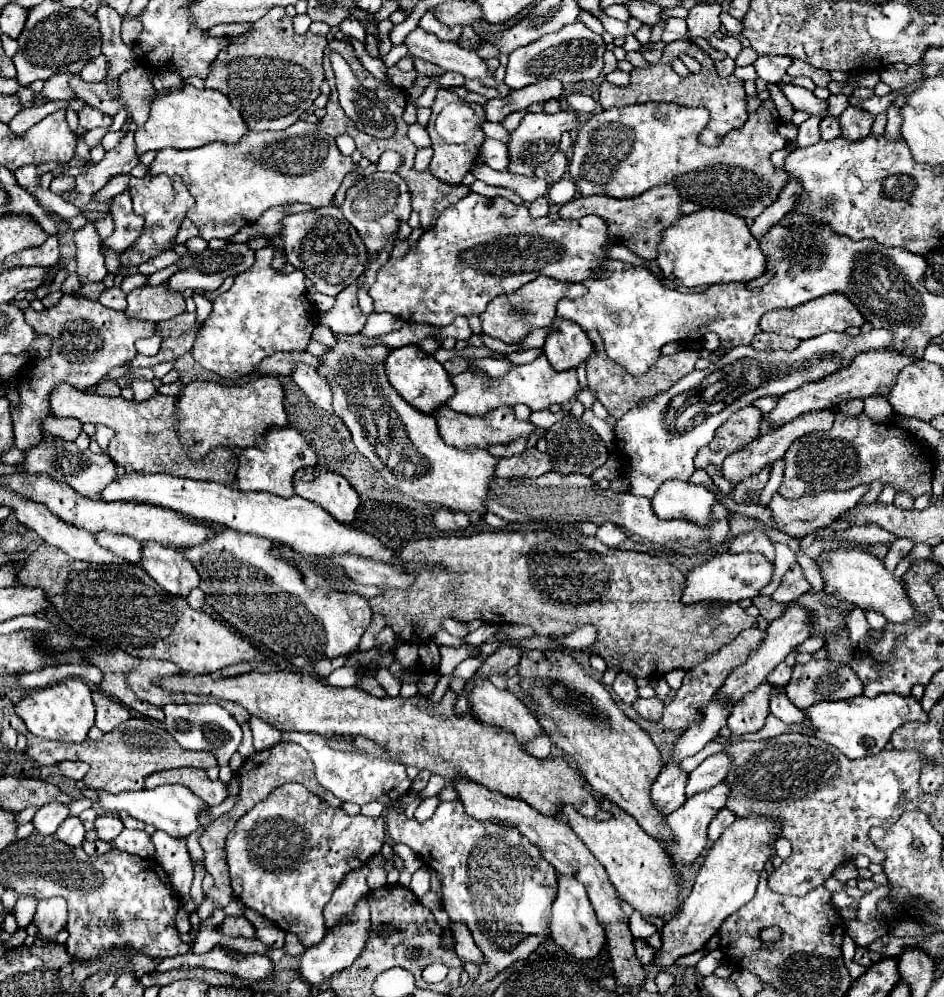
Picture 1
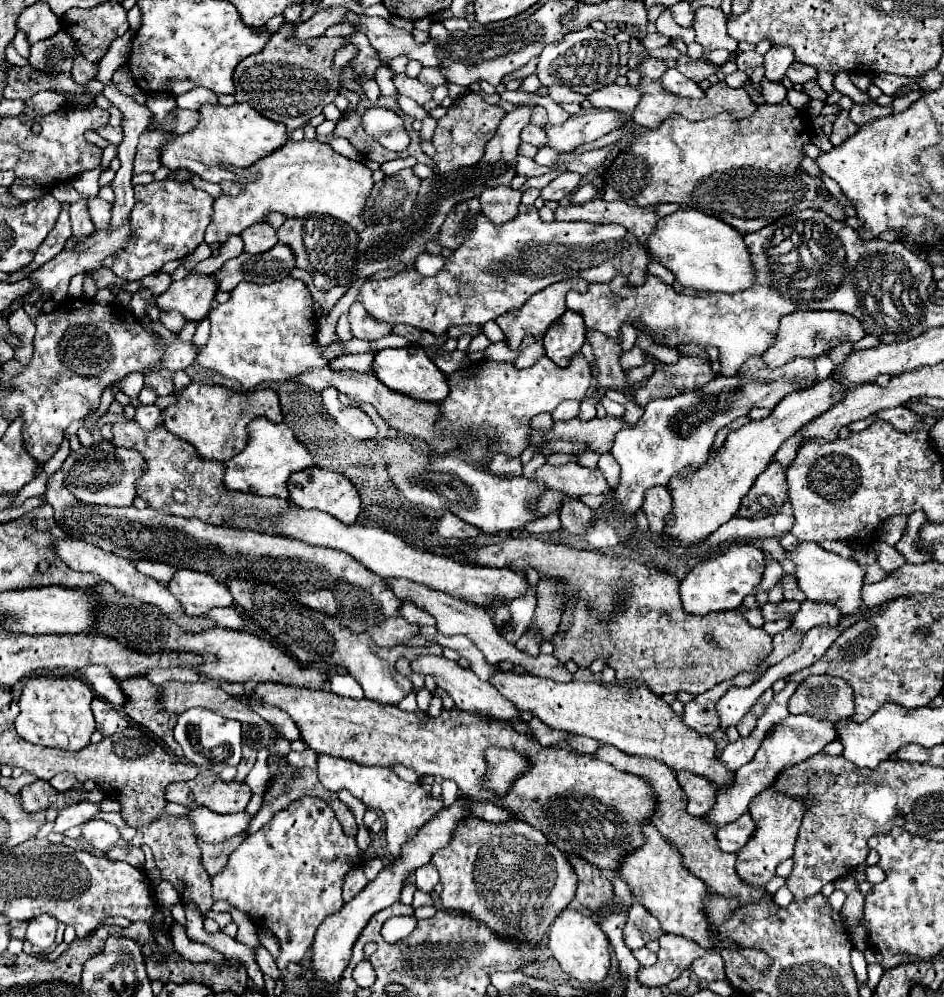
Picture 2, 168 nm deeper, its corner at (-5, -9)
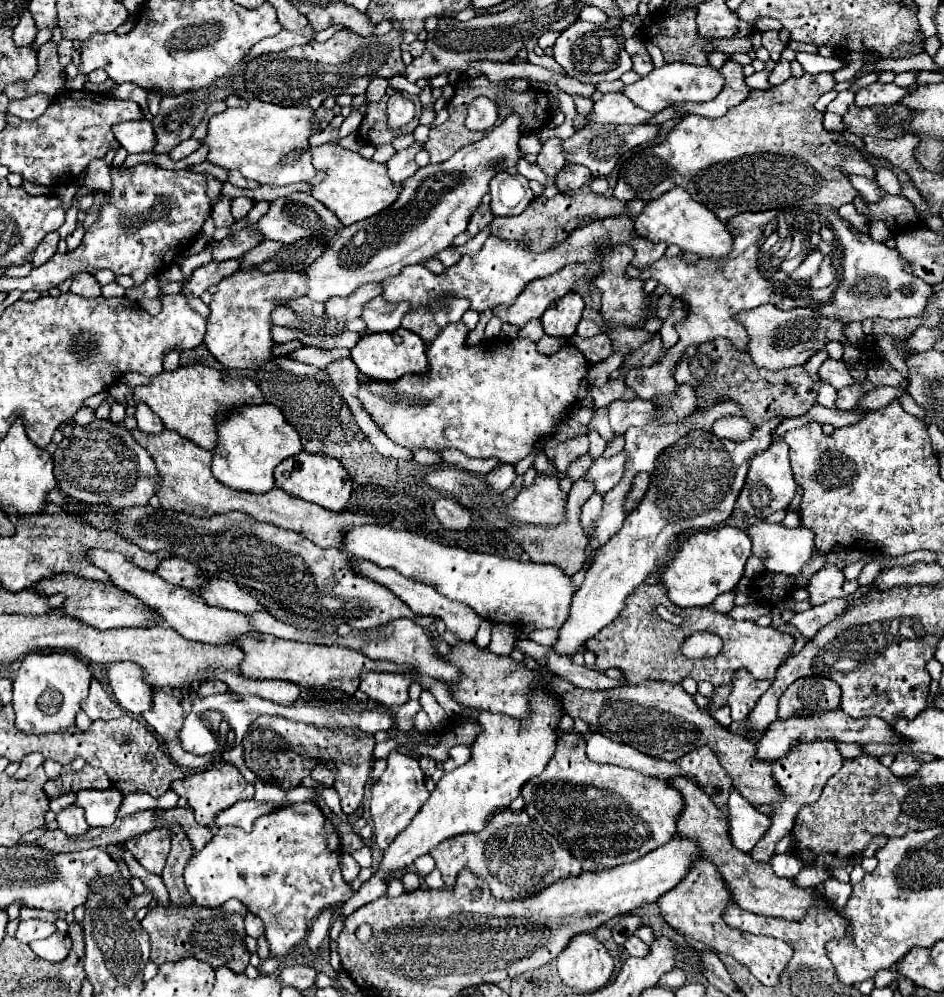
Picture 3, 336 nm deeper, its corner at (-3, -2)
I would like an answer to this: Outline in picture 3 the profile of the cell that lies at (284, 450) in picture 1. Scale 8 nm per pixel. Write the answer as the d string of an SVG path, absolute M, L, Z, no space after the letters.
M273 404L237 406L217 422L217 446L213 450L213 476L229 488L245 492L269 492L275 486L273 470L279 462L303 450L297 430Z

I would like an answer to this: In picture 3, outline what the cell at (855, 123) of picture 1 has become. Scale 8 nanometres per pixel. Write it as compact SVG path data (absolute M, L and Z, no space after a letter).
M873 82L857 92L855 106L865 108L865 106L875 106L875 104L895 104L899 102L909 90L897 86L895 82L883 84L883 82Z

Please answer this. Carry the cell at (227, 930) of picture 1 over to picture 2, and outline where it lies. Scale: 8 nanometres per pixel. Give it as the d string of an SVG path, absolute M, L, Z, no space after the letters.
M257 945L257 947L253 947L253 953L255 953L255 959L257 959L257 965L259 965L259 969L263 971L263 975L267 975L267 977L271 977L271 979L283 979L283 975L279 973L279 967L277 967L277 963L275 963L275 959L269 955L269 951L263 947L263 945Z

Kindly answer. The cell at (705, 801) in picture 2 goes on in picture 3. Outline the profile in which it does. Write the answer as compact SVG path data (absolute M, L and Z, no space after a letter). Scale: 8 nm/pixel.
M703 746L687 752L683 758L679 758L679 766L697 778L699 788L703 788L717 806L727 804L727 796L731 792L731 778L727 776L727 772L723 772L711 748Z

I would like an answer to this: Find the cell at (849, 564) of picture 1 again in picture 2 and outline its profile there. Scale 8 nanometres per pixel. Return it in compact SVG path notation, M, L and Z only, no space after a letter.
M813 541L799 543L797 547L793 547L793 551L787 551L787 557L797 565L795 577L809 601L833 603L841 609L843 615L853 615L863 609L861 589L865 585L865 569L853 557L845 559L837 553L827 553L819 543Z

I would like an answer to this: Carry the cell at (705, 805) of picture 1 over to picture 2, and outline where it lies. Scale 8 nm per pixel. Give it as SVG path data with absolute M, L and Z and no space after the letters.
M789 715L787 719L783 719L781 723L777 723L771 733L763 739L757 755L753 757L751 763L743 765L741 769L735 771L731 783L727 785L719 785L717 789L717 803L713 805L713 809L703 815L705 823L719 827L725 827L727 823L733 823L733 819L741 817L743 813L749 811L749 803L755 795L759 795L763 789L767 789L775 775L779 771L783 771L789 765L795 765L815 753L819 753L829 741L837 739L835 727L829 721L819 721L819 719L811 719L809 715Z

